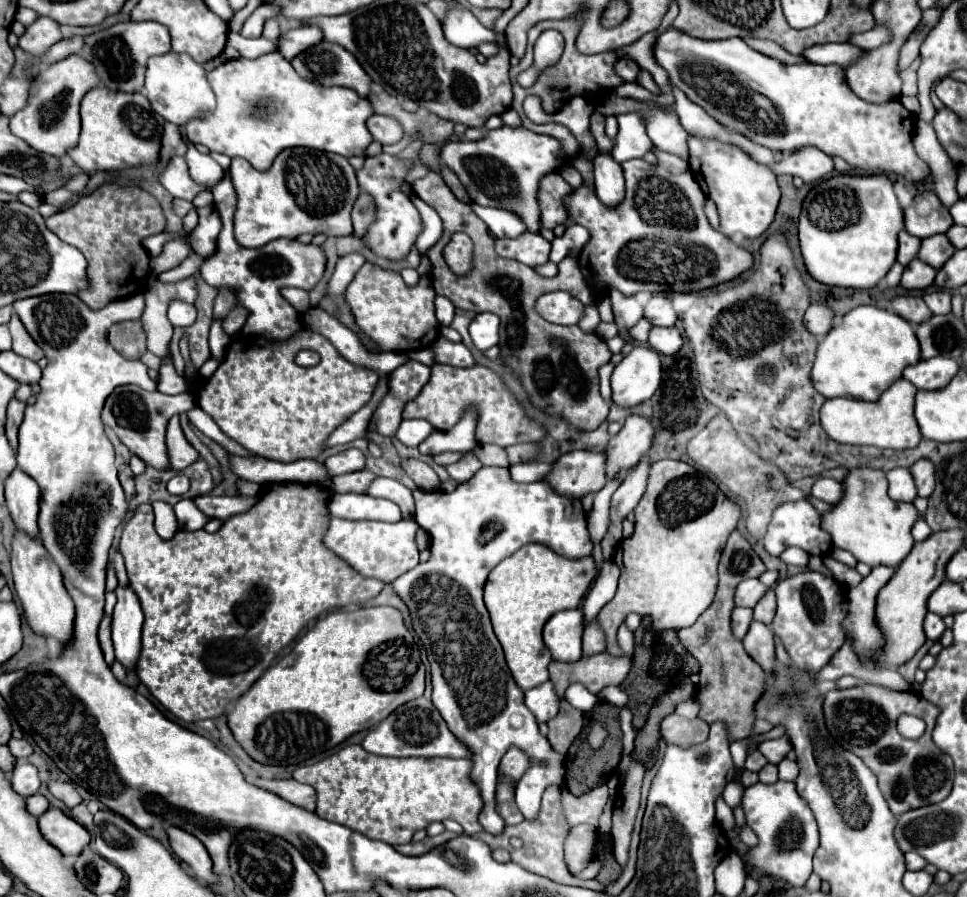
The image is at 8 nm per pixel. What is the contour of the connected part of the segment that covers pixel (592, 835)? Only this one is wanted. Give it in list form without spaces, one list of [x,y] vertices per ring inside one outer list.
[[[592,825],[572,827],[564,847],[566,865],[572,873],[580,873],[594,859],[594,843],[596,843],[596,829]]]

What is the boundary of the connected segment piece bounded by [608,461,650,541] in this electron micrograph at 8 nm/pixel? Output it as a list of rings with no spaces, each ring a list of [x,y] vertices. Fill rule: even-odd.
[[[640,461],[636,467],[630,467],[626,471],[624,481],[620,483],[616,493],[612,495],[612,503],[610,503],[610,529],[608,531],[618,541],[622,539],[622,521],[626,519],[626,515],[630,511],[634,511],[634,507],[638,505],[638,501],[642,499],[642,495],[646,491],[648,473],[650,473],[650,461]]]

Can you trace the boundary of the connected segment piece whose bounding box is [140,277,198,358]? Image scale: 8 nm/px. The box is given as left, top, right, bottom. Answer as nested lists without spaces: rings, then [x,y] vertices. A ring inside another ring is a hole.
[[[188,277],[188,279],[176,281],[176,283],[162,283],[162,281],[154,279],[152,285],[148,287],[148,291],[144,293],[146,309],[140,317],[140,321],[148,335],[148,349],[160,358],[168,355],[174,332],[173,326],[166,317],[166,309],[168,309],[172,295],[182,295],[182,299],[188,303],[196,301],[196,297],[198,297],[196,279]]]

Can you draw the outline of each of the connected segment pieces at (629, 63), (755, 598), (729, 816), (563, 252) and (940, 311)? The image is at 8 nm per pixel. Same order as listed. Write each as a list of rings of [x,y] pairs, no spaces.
[[[618,59],[618,61],[614,63],[614,71],[616,71],[616,75],[620,75],[626,83],[634,83],[636,77],[638,77],[640,67],[638,67],[632,59]]]
[[[746,579],[736,589],[736,605],[738,607],[754,607],[764,597],[766,591],[768,591],[768,587],[760,579]]]
[[[720,797],[718,803],[716,803],[716,819],[718,819],[718,823],[720,823],[722,829],[726,829],[726,831],[734,829],[734,813],[732,813],[732,809],[724,803],[722,797]]]
[[[568,225],[562,237],[556,237],[552,241],[552,251],[550,251],[550,261],[560,263],[568,253],[572,251],[580,251],[586,245],[586,241],[590,239],[588,231],[580,225]]]
[[[946,289],[926,293],[924,301],[926,301],[928,309],[932,311],[932,315],[948,315],[948,311],[950,311],[950,291],[946,291]]]

